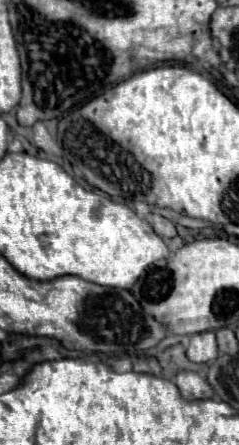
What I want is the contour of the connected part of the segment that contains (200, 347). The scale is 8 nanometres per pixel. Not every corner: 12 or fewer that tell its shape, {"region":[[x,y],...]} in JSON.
{"region":[[215,332],[191,336],[187,356],[205,364],[217,358]]}

